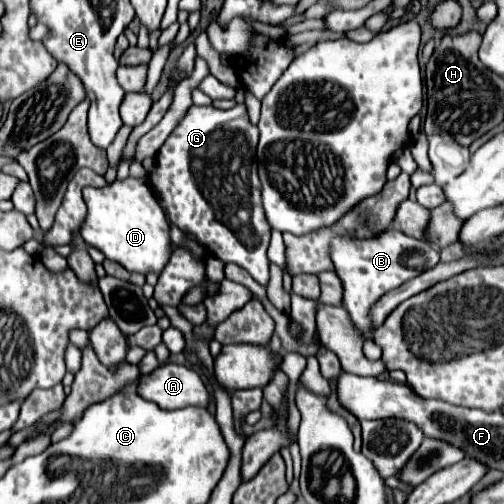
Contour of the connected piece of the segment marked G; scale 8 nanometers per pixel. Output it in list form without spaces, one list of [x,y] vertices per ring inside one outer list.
[[[191,105],[183,119],[175,125],[157,155],[157,173],[153,177],[153,189],[163,199],[171,221],[185,233],[197,235],[201,245],[225,263],[237,263],[249,271],[249,275],[267,285],[269,281],[269,259],[267,247],[271,237],[271,227],[267,223],[263,203],[261,203],[261,181],[257,177],[255,149],[259,131],[251,125],[245,105],[235,105],[233,109],[197,107]]]

